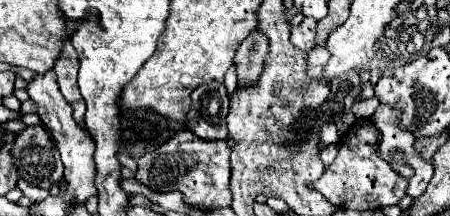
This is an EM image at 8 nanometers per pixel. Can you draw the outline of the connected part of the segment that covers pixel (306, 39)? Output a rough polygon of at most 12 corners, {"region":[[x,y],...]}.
{"region":[[306,16],[292,26],[290,42],[310,52],[316,46],[316,20]]}

